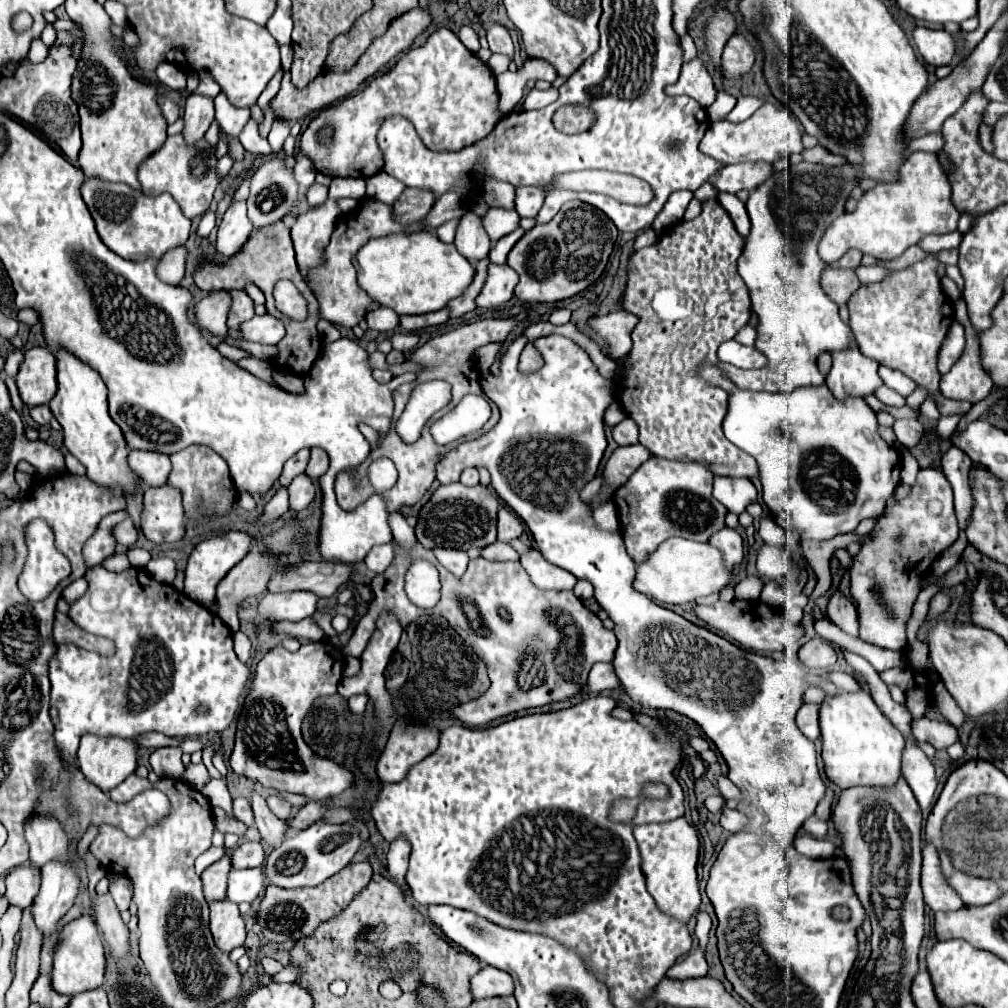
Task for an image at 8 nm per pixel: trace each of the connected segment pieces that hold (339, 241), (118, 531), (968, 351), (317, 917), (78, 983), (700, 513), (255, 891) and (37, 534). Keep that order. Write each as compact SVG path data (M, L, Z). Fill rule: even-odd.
M368 200L366 206L362 206L362 210L356 210L352 214L342 214L338 220L338 226L330 238L330 244L324 250L324 262L320 266L316 266L314 270L308 272L308 288L314 292L314 296L318 298L320 304L320 318L332 322L332 324L340 324L340 326L356 326L360 322L360 318L364 316L366 306L372 302L366 294L362 294L362 290L358 290L358 282L356 282L356 270L352 266L352 258L356 256L356 252L364 246L364 242L368 242L370 238L378 238L378 236L388 236L388 234L396 234L396 232L414 232L414 230L424 230L422 222L416 222L414 226L400 226L394 216L392 216L392 206L382 204L382 202L374 202Z
M126 518L124 522L116 524L116 526L112 528L112 536L114 536L114 540L116 540L118 544L124 544L124 546L132 548L132 546L136 544L136 536L138 536L138 532L136 532L136 528L134 528L134 524L132 524L132 518Z
M958 298L952 304L952 308L954 308L956 322L960 322L966 330L966 348L964 348L962 356L958 358L958 362L950 368L950 372L942 376L940 390L946 398L968 400L968 402L976 404L992 392L994 382L980 366L980 346L978 346L974 328L970 326L970 320L968 320L966 302L962 298Z
M360 862L360 864L350 864L344 866L338 874L330 876L330 880L322 882L322 886L316 888L278 888L278 886L266 886L266 894L260 902L260 912L256 912L256 924L262 932L262 936L270 942L296 942L302 936L310 936L312 930L324 922L330 920L330 916L338 914L344 910L350 900L370 882L372 878L372 866L370 862Z
M82 914L80 918L68 922L60 932L60 940L54 950L52 988L64 996L76 996L80 992L94 990L104 982L104 964L104 944L98 926L90 914Z
M658 456L648 458L612 496L630 558L642 562L646 554L652 554L660 542L672 536L708 542L712 534L726 528L724 516L728 510L712 496L712 480L714 474L696 462L674 462Z
M262 868L250 870L230 870L228 874L228 900L232 902L252 902L266 886L266 876Z
M36 518L30 524L26 524L24 540L26 540L28 556L26 556L24 568L22 568L20 576L18 576L18 588L30 602L38 602L38 600L46 598L60 580L68 578L70 562L68 562L68 558L64 554L60 554L56 550L56 546L54 546L54 532L52 532L50 524L46 520L42 520L42 518Z

